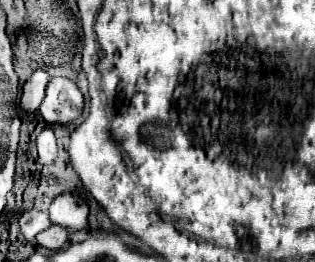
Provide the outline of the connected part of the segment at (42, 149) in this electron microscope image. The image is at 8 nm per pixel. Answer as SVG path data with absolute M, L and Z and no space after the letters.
M46 128L44 132L38 134L36 138L36 146L38 146L38 158L44 166L50 166L56 162L58 158L58 146L56 146L56 136L52 132L52 128Z

